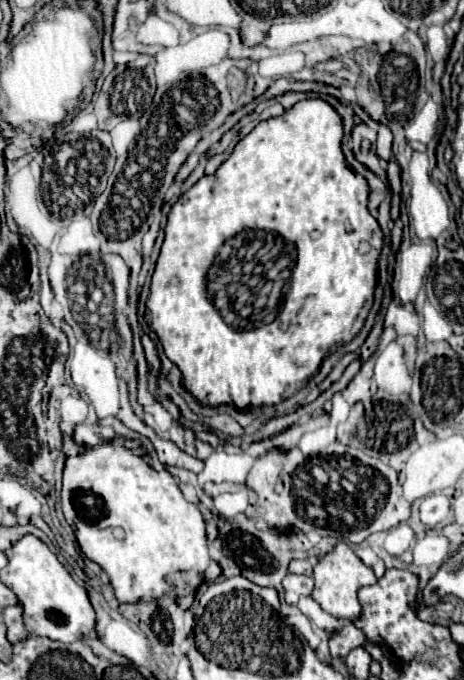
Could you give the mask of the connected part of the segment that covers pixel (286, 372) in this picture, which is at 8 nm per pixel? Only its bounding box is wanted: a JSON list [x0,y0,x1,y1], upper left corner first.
[147,100,383,410]

